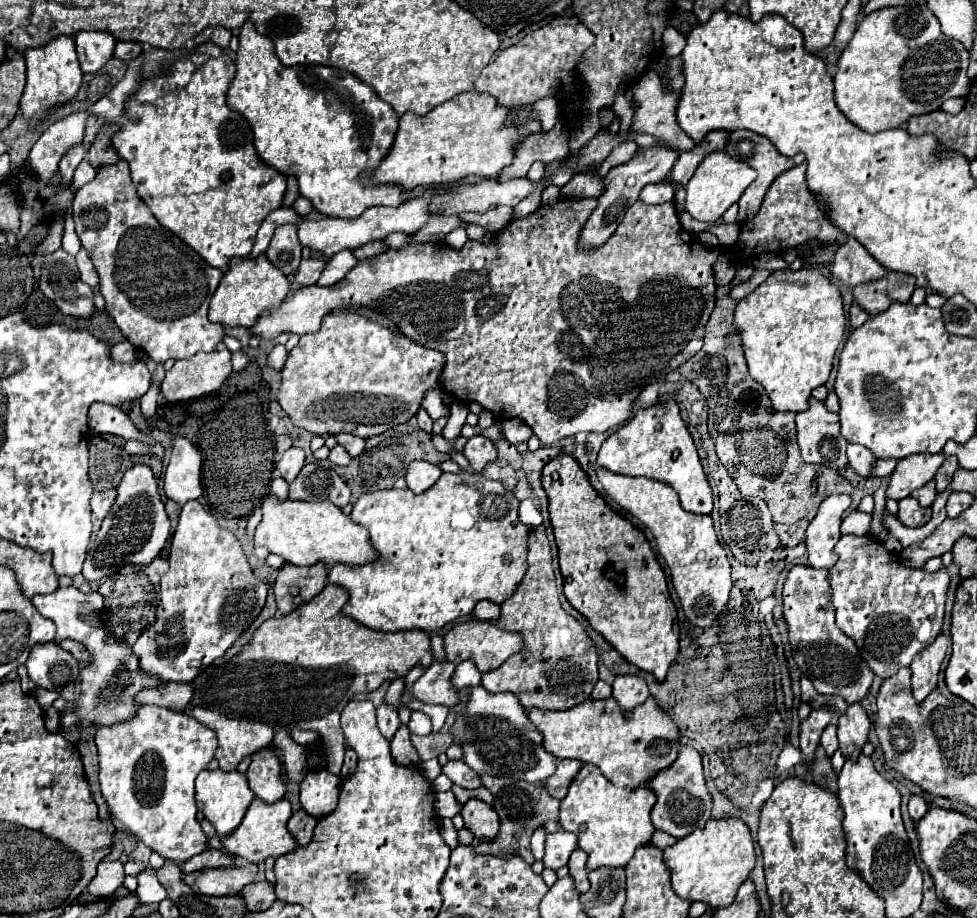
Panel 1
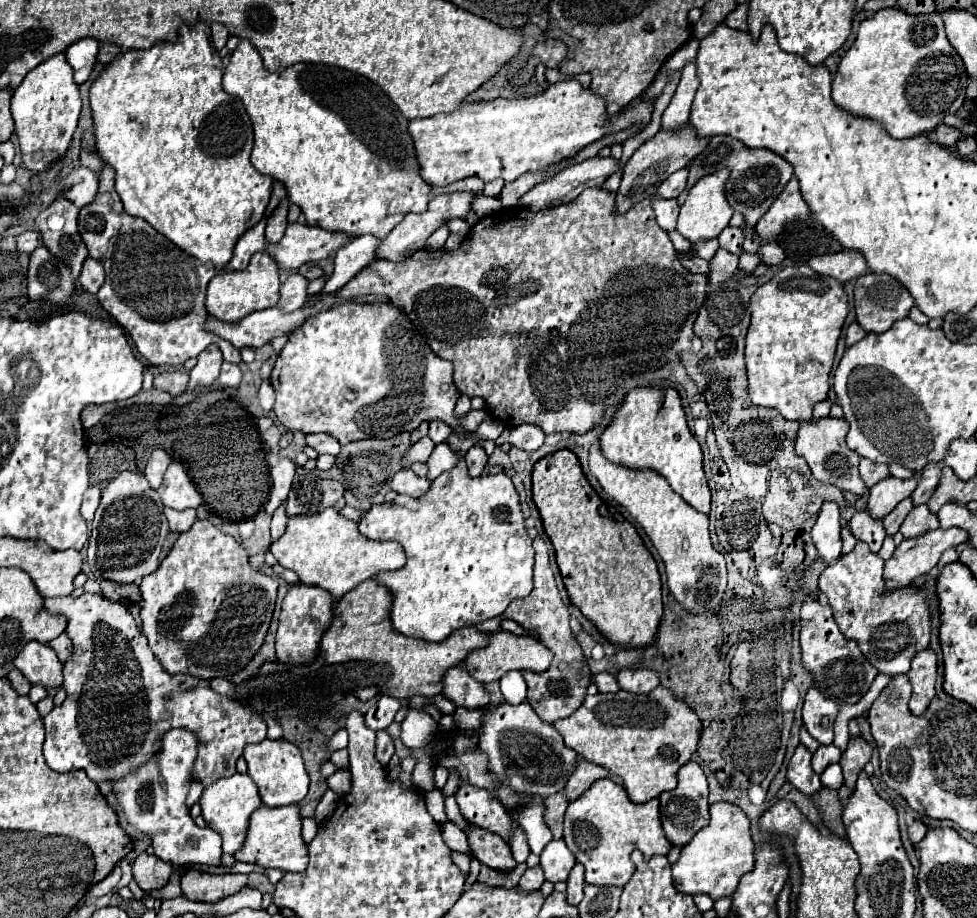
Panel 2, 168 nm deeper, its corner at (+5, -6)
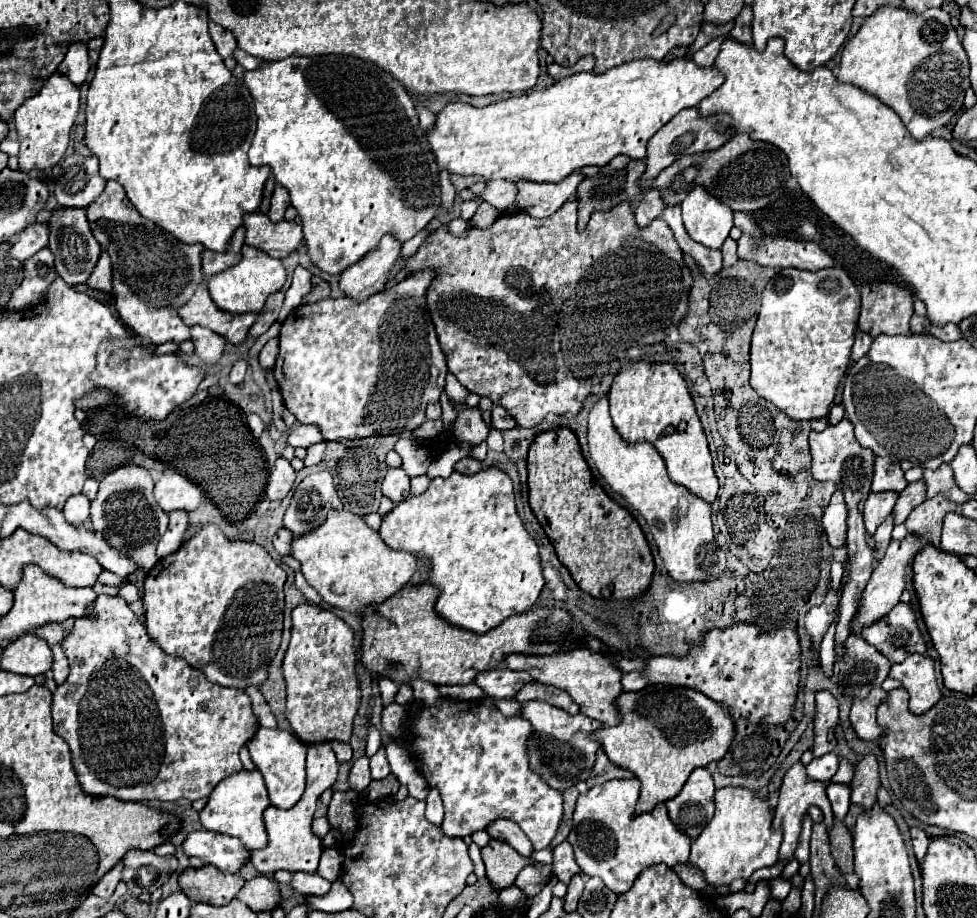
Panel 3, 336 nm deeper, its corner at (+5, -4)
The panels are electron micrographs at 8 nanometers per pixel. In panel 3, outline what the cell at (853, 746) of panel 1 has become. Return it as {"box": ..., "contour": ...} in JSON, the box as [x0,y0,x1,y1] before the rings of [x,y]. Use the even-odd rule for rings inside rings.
{"box":[852,754,880,808],"contour":[[[872,754],[864,756],[854,772],[852,778],[852,802],[860,804],[862,808],[872,808],[878,798],[878,788],[880,788],[880,774],[878,774],[878,762]]]}

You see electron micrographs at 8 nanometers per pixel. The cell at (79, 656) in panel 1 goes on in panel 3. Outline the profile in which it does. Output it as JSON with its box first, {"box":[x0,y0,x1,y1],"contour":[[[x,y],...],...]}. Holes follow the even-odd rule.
{"box":[36,618,74,644],"contour":[[[68,618],[60,624],[44,624],[36,630],[36,634],[38,638],[44,638],[48,644],[60,644],[70,634],[72,626],[74,626],[74,618]]]}

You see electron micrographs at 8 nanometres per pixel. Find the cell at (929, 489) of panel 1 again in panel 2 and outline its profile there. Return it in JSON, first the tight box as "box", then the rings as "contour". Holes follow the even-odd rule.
{"box":[884,496,914,536],"contour":[[[908,496],[906,500],[902,500],[902,502],[884,518],[884,528],[886,528],[886,534],[888,534],[888,536],[892,536],[892,534],[898,532],[900,524],[904,522],[904,518],[910,514],[912,508],[914,508],[914,504],[912,504],[912,498]]]}

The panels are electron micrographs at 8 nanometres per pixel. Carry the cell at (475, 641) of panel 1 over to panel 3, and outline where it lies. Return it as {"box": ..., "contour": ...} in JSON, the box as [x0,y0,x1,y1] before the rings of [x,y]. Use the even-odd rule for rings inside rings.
{"box":[506,648,624,726],"contour":[[[582,648],[566,656],[512,656],[510,660],[506,660],[506,666],[512,670],[526,670],[542,684],[550,684],[566,690],[580,706],[582,714],[592,716],[606,726],[620,724],[620,712],[616,708],[616,700],[624,692],[620,682],[624,672],[602,654]]]}

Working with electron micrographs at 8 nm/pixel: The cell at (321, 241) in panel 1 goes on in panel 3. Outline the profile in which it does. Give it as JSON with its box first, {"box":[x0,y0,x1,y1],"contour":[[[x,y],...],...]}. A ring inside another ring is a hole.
{"box":[244,212,302,258],"contour":[[[262,212],[246,214],[244,228],[246,244],[260,248],[274,258],[286,258],[302,242],[302,226],[298,222],[272,222]]]}

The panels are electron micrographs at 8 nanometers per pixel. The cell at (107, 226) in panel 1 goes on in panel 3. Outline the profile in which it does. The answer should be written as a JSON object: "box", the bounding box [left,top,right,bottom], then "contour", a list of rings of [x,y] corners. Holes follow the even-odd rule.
{"box":[88,180,204,344],"contour":[[[110,180],[104,192],[88,206],[88,220],[94,238],[100,242],[102,250],[106,250],[112,258],[114,266],[114,300],[116,310],[120,312],[122,322],[138,336],[150,340],[152,344],[162,344],[166,340],[176,340],[178,344],[190,338],[190,328],[178,316],[178,308],[196,292],[198,284],[204,284],[202,276],[202,244],[184,244],[176,240],[172,234],[158,228],[154,222],[142,218],[138,210],[130,204],[124,188]]]}

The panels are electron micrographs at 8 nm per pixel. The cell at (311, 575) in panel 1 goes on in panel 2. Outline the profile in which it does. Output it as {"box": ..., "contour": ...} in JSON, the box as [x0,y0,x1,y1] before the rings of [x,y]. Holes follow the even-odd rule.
{"box":[276,582,332,664],"contour":[[[302,582],[290,584],[288,594],[282,602],[282,612],[278,620],[278,636],[276,636],[276,656],[280,662],[304,664],[314,660],[318,652],[318,642],[330,624],[332,614],[332,594],[320,586],[306,586]]]}

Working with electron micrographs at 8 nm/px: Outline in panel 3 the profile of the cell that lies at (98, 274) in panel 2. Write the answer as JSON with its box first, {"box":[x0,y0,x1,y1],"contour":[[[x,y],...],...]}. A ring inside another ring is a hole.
{"box":[88,252,112,292],"contour":[[[102,252],[94,274],[88,280],[88,286],[94,290],[102,290],[102,292],[112,292],[112,264],[110,264],[110,256],[108,252]]]}

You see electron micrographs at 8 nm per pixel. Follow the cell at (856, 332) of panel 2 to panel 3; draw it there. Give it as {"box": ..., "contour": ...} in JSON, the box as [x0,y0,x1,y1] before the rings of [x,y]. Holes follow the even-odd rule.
{"box":[852,330,872,362],"contour":[[[858,330],[858,332],[856,332],[856,342],[854,342],[854,346],[852,346],[852,360],[856,362],[856,360],[860,360],[862,356],[866,356],[866,352],[870,350],[870,344],[872,344],[872,338]]]}

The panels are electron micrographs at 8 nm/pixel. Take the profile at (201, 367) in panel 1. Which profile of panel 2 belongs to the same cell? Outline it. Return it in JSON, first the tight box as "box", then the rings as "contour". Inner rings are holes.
{"box":[186,346,222,392],"contour":[[[208,346],[202,354],[198,354],[198,364],[188,372],[190,380],[188,380],[186,392],[210,388],[220,374],[220,366],[222,366],[220,348],[218,346]]]}

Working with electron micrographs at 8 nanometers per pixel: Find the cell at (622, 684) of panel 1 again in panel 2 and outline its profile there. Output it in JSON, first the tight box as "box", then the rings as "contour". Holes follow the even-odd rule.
{"box":[616,668,660,694],"contour":[[[622,668],[616,676],[618,680],[618,686],[626,692],[632,692],[632,694],[648,694],[652,692],[658,684],[660,684],[660,678],[656,672],[652,670],[630,670],[630,668]]]}

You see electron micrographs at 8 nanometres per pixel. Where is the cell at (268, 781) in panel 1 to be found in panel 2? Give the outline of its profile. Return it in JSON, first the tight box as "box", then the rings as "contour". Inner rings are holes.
{"box":[244,738,310,806],"contour":[[[266,738],[264,742],[248,744],[244,748],[244,758],[246,758],[246,764],[248,764],[248,776],[258,786],[262,804],[266,804],[266,806],[286,806],[286,804],[296,804],[306,796],[310,780],[308,780],[308,774],[304,770],[300,750],[294,744],[290,744],[286,740]]]}

